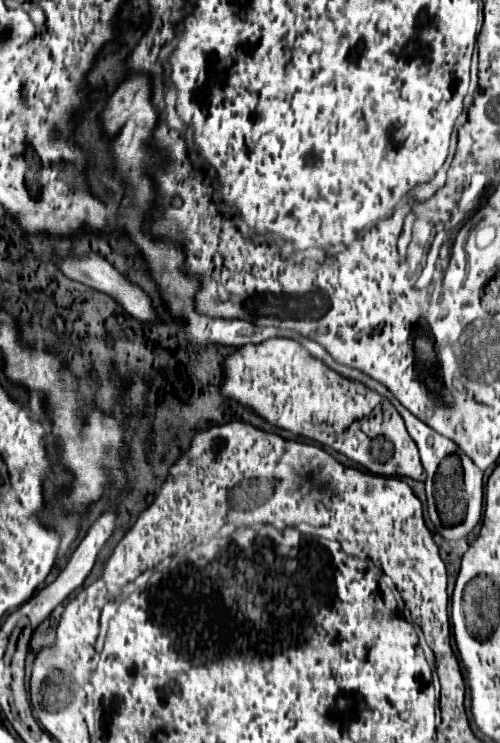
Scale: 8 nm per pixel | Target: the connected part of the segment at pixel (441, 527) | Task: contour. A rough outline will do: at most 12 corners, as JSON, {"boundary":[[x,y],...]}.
{"boundary":[[319,344],[303,348],[359,380],[403,416],[419,448],[427,510],[449,542],[481,520],[483,472],[383,384],[337,364]]}

